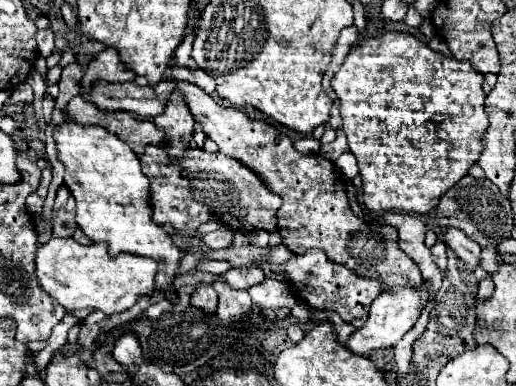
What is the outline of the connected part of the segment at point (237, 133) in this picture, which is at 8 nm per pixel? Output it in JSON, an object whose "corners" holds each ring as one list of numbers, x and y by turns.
{"corners":[[164,79,156,87,140,87,134,81,94,83,94,89,86,95,86,99,104,111,132,111,142,117,154,117,164,111,164,105,174,89,184,95,192,117,202,125,206,137,210,137,220,151,254,169,264,183,282,197,282,207,278,209,278,233,282,235,282,243,292,253,302,255,308,249,320,249,328,255,328,259,382,283,382,291,390,291,396,285,418,287,424,283,418,263,398,247,396,229,382,227,378,231,378,225,364,223,352,213,346,197,346,181,334,163,314,155,298,155,292,139,272,125,252,121,240,109,224,109,198,85,176,79]]}

